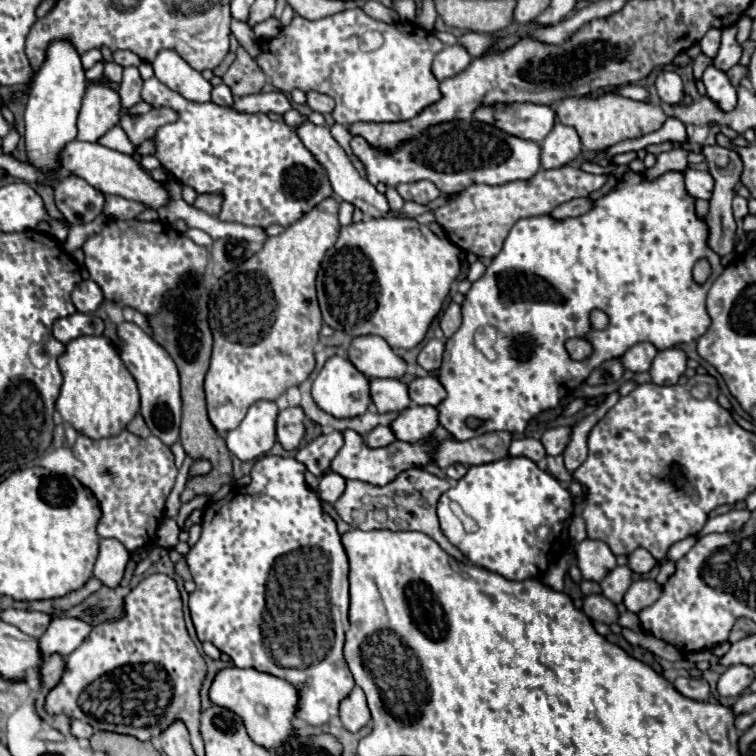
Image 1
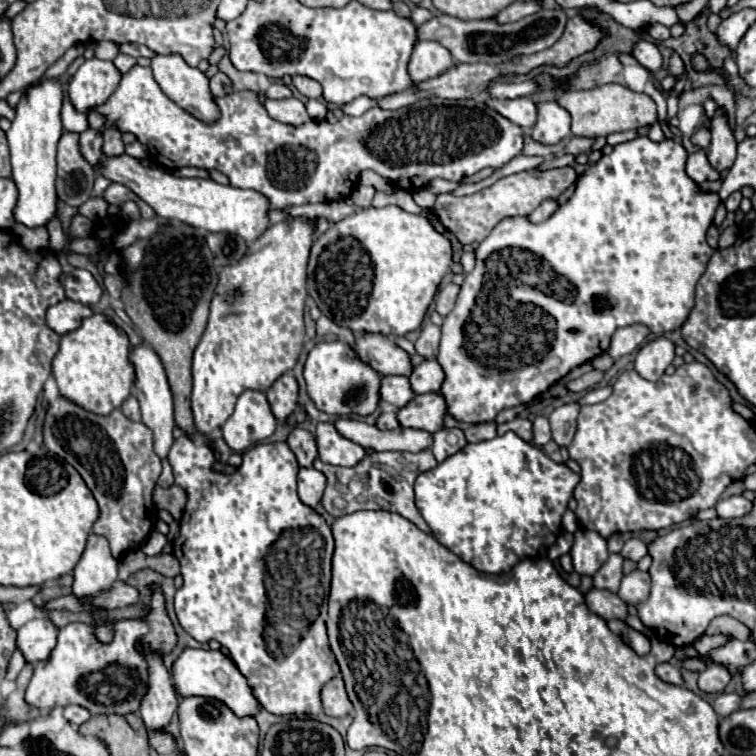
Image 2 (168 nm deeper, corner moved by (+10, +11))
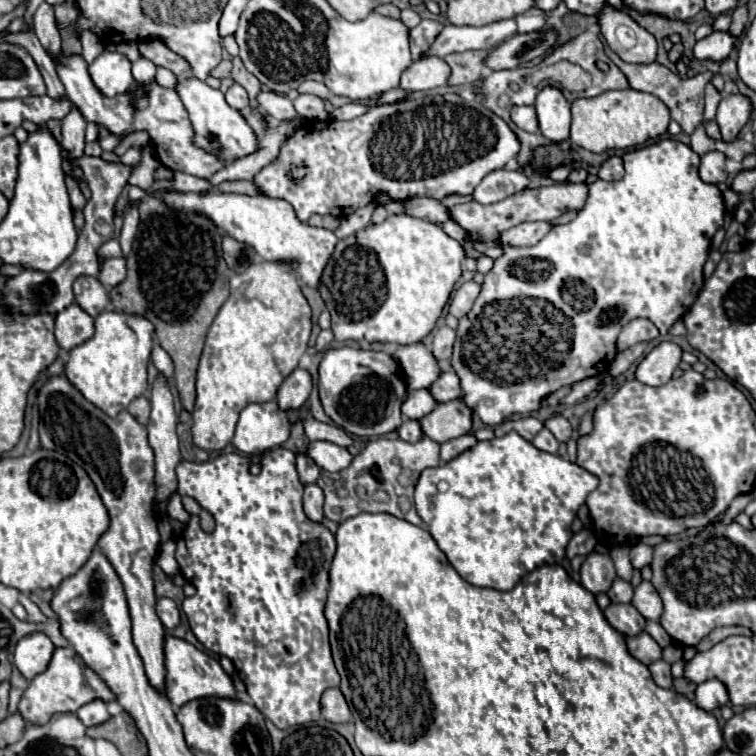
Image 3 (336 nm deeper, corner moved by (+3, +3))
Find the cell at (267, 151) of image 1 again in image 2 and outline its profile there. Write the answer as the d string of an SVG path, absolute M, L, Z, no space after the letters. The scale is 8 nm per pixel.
M134 65L130 71L122 75L120 85L110 95L110 99L92 111L104 115L106 119L104 129L116 127L120 133L134 133L138 141L148 147L148 155L156 165L166 167L170 171L188 165L200 169L218 169L230 179L232 187L262 191L270 199L272 209L346 199L354 191L356 177L364 169L374 169L378 175L390 179L398 189L414 193L426 187L436 177L460 181L462 177L472 177L484 167L498 169L516 155L520 155L524 145L522 127L502 117L482 99L452 101L452 99L430 97L418 101L418 105L406 105L396 111L374 107L360 117L344 115L336 123L328 123L326 119L322 119L322 121L308 121L306 125L298 125L298 127L282 125L280 121L274 121L266 113L264 105L258 101L258 95L254 91L234 91L222 99L216 99L216 103L222 115L210 127L200 119L192 117L190 113L186 113L172 99L168 99L154 81L150 67Z

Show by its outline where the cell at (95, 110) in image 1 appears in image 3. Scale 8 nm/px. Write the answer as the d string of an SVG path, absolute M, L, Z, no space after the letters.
M115 51L101 53L89 65L89 75L91 75L95 87L105 97L115 97L115 95L127 91L135 83L133 75L131 75L129 59Z

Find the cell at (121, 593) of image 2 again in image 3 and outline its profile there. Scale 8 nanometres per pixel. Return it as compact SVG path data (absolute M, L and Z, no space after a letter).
M165 597L157 599L155 611L157 611L157 617L161 619L161 623L167 629L173 629L173 627L179 625L179 609L177 609L177 605L171 599L165 599Z

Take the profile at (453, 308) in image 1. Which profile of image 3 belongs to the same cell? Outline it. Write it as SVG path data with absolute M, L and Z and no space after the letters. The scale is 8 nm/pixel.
M467 281L463 283L451 297L451 303L449 303L449 313L457 319L461 319L465 313L469 313L469 309L473 307L473 301L477 299L477 293L479 293L479 285L473 283L473 281Z

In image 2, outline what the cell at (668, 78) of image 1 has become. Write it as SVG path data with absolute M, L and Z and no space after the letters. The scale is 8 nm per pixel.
M640 37L640 39L634 43L634 47L632 47L632 57L636 57L638 63L644 65L646 69L650 69L652 73L656 73L656 71L662 67L662 55L660 55L658 47L656 47L652 41L644 39L644 37Z

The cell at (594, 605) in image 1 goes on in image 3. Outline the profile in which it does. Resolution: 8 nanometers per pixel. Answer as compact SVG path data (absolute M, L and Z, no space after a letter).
M611 603L605 611L605 619L611 627L615 627L623 635L637 635L643 631L645 619L639 615L639 611L633 605L625 603Z

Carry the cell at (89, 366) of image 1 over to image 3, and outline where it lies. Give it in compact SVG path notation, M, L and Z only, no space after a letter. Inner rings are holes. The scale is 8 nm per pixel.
M107 309L95 319L95 335L69 351L65 377L89 403L109 417L115 417L147 389L147 363L153 345L151 335L153 325L147 319ZM129 319L133 319L133 327L129 325ZM135 319L141 319L141 323Z

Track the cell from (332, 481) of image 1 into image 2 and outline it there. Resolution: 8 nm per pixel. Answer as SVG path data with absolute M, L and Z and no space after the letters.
M314 467L300 469L300 473L298 473L298 497L304 505L316 507L322 499L324 487L326 487L326 477L318 469L314 469Z

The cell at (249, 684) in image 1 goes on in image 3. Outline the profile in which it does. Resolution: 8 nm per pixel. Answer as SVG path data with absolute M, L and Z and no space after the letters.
M165 637L165 665L167 665L167 697L175 707L181 707L187 701L199 697L221 697L221 699L237 697L233 679L225 673L219 661L183 639Z

